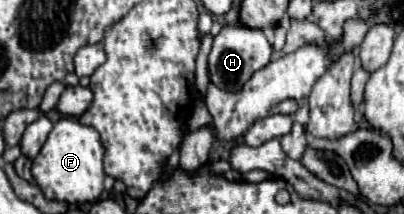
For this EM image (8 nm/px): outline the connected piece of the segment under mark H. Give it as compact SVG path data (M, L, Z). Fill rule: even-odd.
M242 22L222 26L220 34L214 38L212 52L210 52L210 80L214 86L236 92L244 86L244 82L260 68L270 62L272 46L258 28L246 28Z

